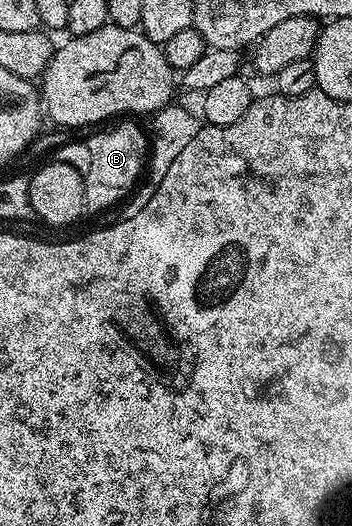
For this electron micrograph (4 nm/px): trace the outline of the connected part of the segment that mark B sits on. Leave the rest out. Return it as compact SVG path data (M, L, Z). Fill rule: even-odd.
M119 121L108 131L99 131L86 140L89 153L93 153L93 161L89 165L89 173L83 180L85 189L86 210L103 211L106 207L122 204L135 191L145 171L145 160L149 152L149 135L138 127L135 121Z

